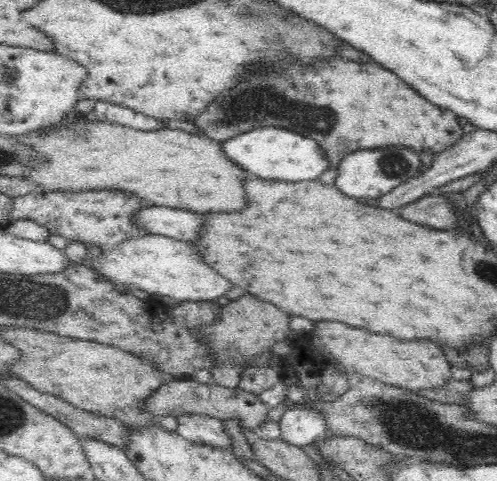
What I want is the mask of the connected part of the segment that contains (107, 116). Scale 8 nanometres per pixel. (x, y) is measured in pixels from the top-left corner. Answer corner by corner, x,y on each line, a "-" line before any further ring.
99,99
96,101
94,111
97,115
97,120
101,123
121,124
146,131
165,129
165,124
160,118
141,114
117,103

